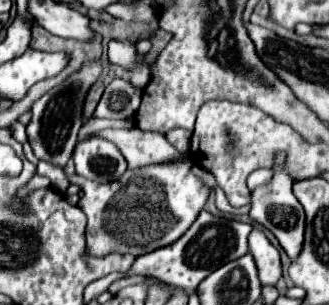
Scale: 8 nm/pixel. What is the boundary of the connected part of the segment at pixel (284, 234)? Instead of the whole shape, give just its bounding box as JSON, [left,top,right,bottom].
[249,152,305,260]

